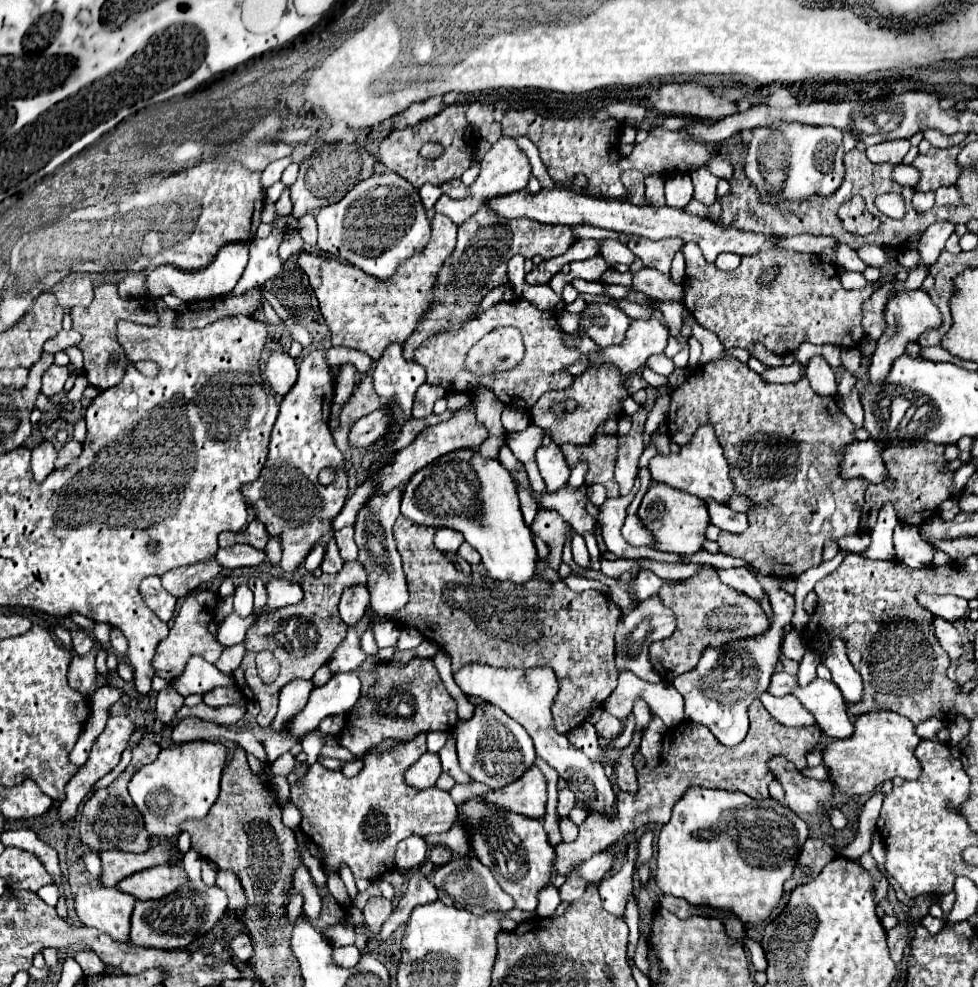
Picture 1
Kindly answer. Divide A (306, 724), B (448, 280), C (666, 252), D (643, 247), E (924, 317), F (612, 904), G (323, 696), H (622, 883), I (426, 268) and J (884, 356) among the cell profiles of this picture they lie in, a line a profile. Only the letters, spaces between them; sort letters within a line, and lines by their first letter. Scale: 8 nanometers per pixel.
A G
B
C D
E J
F H
I

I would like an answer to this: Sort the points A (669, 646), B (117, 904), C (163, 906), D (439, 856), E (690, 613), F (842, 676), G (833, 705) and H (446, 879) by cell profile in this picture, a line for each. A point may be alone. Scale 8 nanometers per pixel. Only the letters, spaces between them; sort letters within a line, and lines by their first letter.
A E
B
C
D
F
G
H

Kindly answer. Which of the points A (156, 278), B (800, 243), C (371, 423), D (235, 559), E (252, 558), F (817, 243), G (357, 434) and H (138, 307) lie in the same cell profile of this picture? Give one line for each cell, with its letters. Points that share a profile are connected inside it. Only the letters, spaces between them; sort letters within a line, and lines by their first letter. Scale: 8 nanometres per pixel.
A
B F
C G
D E
H

